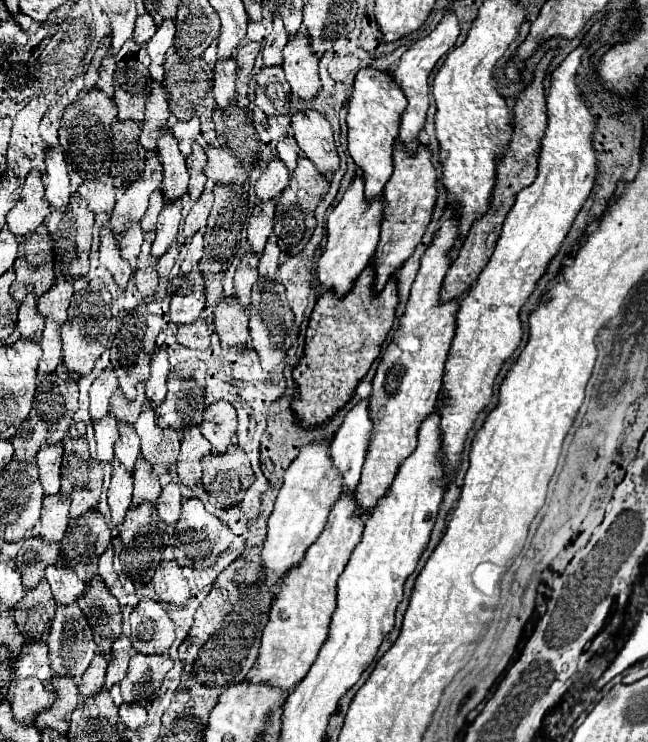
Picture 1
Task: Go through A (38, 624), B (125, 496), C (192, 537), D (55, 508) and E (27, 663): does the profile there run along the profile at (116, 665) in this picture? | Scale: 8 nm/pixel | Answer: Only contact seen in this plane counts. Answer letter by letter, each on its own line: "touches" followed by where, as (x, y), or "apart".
A: apart
B: apart
C: apart
D: apart
E: apart

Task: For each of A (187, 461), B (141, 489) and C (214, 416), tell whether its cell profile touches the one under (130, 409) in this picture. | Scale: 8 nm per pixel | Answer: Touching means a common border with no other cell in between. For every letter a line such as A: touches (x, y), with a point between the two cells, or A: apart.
A: apart
B: apart
C: apart

